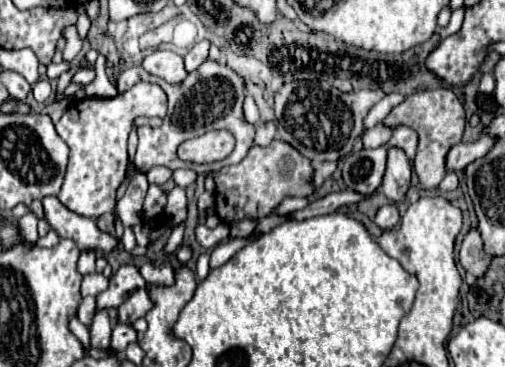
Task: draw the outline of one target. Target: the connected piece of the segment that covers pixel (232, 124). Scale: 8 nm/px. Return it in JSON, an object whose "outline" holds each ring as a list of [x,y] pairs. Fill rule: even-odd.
{"outline":[[[205,60],[195,72],[193,72],[197,82],[181,82],[181,84],[167,84],[163,78],[157,78],[149,72],[145,72],[145,68],[135,66],[135,68],[127,68],[121,72],[119,80],[117,80],[117,90],[125,92],[127,88],[131,88],[137,82],[155,82],[159,84],[165,94],[169,96],[169,112],[163,118],[163,124],[159,128],[151,128],[151,126],[141,126],[139,128],[139,144],[137,144],[137,154],[135,154],[135,166],[139,172],[149,172],[153,166],[167,166],[171,170],[177,168],[191,168],[197,174],[207,174],[207,172],[217,172],[223,166],[231,166],[237,164],[245,158],[245,154],[249,152],[249,148],[253,146],[253,138],[255,138],[255,126],[249,124],[243,116],[243,100],[245,100],[245,82],[243,78],[227,68],[225,64],[217,62],[217,60]],[[207,130],[229,130],[237,144],[235,150],[221,162],[213,162],[213,164],[191,164],[191,162],[183,162],[177,158],[177,146],[189,138],[201,136]]]}

